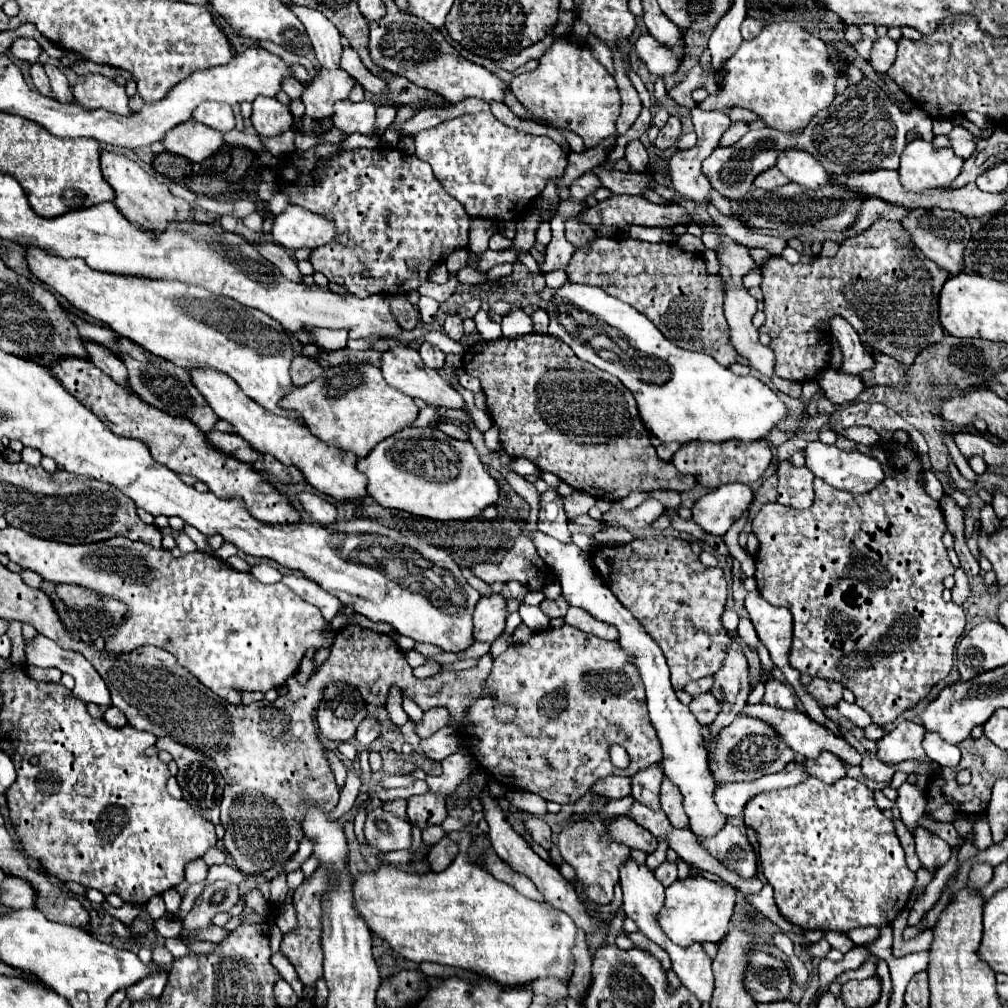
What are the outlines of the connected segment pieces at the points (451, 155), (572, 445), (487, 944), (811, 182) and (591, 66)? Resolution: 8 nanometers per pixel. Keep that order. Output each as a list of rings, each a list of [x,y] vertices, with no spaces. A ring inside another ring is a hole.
[[[474,113],[462,115],[452,121],[444,121],[432,129],[416,133],[414,143],[416,143],[416,157],[432,167],[436,179],[444,185],[444,189],[464,205],[470,217],[482,219],[496,219],[496,221],[522,219],[532,199],[536,199],[542,193],[548,181],[560,185],[560,179],[564,177],[568,165],[568,155],[550,137],[536,137],[518,131],[514,127],[506,127],[492,113]]]
[[[524,335],[516,339],[500,337],[496,341],[478,341],[468,347],[464,357],[464,369],[468,375],[480,379],[486,395],[486,409],[500,431],[502,449],[510,457],[526,457],[540,471],[554,473],[558,479],[584,491],[594,499],[620,501],[632,491],[690,491],[696,485],[692,475],[682,475],[672,463],[658,459],[656,449],[650,445],[650,435],[638,415],[632,393],[606,371],[596,369],[590,363],[580,361],[574,351],[552,335]]]
[[[466,830],[465,837],[459,843],[458,857],[444,869],[444,871],[428,871],[428,873],[410,873],[410,871],[404,871],[400,867],[394,867],[394,865],[386,865],[382,863],[378,869],[374,871],[368,871],[368,873],[362,873],[360,877],[354,879],[352,883],[352,891],[354,891],[354,909],[362,915],[362,919],[366,921],[368,929],[382,937],[384,941],[388,941],[388,945],[400,953],[404,959],[410,959],[414,963],[422,963],[422,961],[432,961],[432,963],[440,963],[440,965],[448,965],[448,967],[460,967],[460,969],[466,969],[466,971],[474,971],[474,973],[484,973],[488,975],[490,979],[494,979],[496,983],[500,985],[518,985],[518,983],[530,983],[530,981],[536,981],[536,979],[542,979],[542,977],[558,977],[558,979],[566,979],[568,977],[568,971],[570,971],[570,963],[572,963],[572,945],[574,945],[574,939],[576,939],[576,925],[572,923],[572,919],[568,919],[568,915],[564,911],[556,911],[556,909],[550,909],[538,901],[532,901],[524,895],[520,895],[514,887],[494,879],[486,869],[482,869],[478,863],[472,863],[466,855],[467,849],[470,846],[472,837]]]
[[[784,151],[784,155],[780,155],[776,161],[776,167],[790,181],[808,189],[820,189],[830,181],[830,175],[824,171],[824,167],[820,167],[820,163],[804,151]]]
[[[564,35],[540,57],[534,71],[516,75],[510,81],[510,91],[524,105],[526,113],[554,129],[568,129],[582,137],[588,149],[596,147],[602,139],[616,135],[616,117],[620,115],[620,93],[614,77],[600,65],[586,41]]]

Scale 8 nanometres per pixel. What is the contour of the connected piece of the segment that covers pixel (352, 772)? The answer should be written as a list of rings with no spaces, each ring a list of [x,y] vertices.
[[[346,761],[346,769],[348,769],[348,777],[346,777],[344,789],[340,791],[340,803],[338,803],[336,809],[330,813],[332,819],[336,819],[336,821],[338,821],[340,817],[344,817],[346,813],[350,813],[350,809],[352,809],[358,793],[360,793],[360,787],[362,787],[362,779],[360,779],[358,771],[354,769],[354,765]]]

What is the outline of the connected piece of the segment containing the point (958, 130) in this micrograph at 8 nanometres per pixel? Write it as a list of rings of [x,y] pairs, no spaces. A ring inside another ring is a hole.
[[[954,127],[948,135],[952,141],[952,149],[960,159],[968,159],[976,151],[976,139],[974,135],[964,127]]]

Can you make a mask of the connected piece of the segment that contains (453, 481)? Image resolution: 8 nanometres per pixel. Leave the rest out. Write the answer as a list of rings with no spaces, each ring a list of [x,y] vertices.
[[[408,427],[398,431],[380,441],[368,457],[358,459],[358,471],[368,477],[368,493],[382,507],[426,519],[472,519],[498,501],[498,483],[480,463],[474,445],[452,439],[438,427]]]

